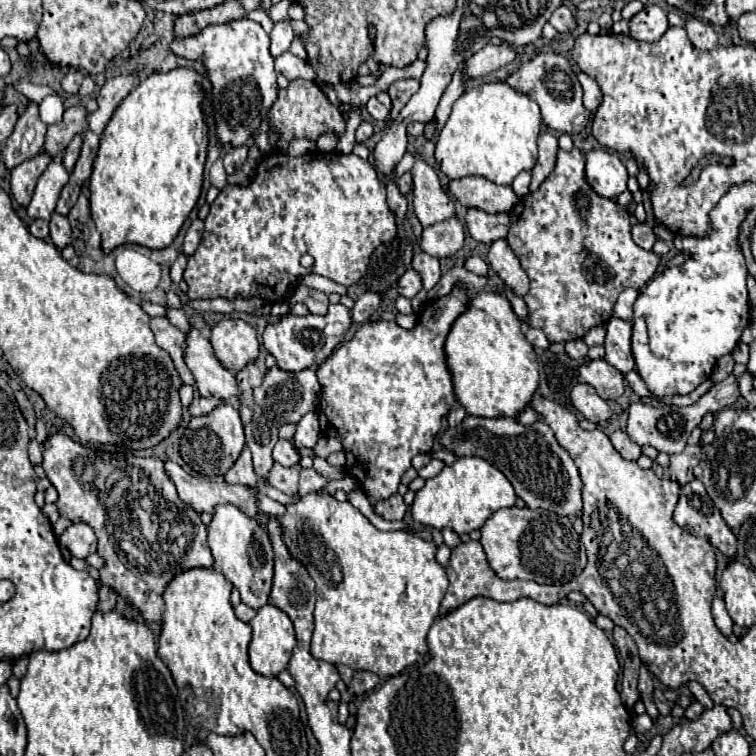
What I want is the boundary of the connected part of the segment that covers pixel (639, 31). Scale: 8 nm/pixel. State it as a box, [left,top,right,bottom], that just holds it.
[631,5,669,41]

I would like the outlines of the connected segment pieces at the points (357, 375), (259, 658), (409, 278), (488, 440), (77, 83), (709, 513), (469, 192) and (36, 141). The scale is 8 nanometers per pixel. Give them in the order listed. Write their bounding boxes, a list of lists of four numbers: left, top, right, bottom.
[[317,289,469,507],[249,603,295,677],[397,269,421,299],[441,415,583,519],[61,69,83,95],[673,479,737,557],[449,177,517,213],[3,101,47,169]]

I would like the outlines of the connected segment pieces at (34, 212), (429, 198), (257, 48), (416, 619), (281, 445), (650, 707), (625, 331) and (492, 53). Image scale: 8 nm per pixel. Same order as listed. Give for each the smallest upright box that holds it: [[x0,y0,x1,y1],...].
[[27,161,69,219],[413,151,455,227],[171,19,277,145],[279,493,447,677],[273,439,299,467],[639,663,659,719],[605,319,635,373],[463,43,515,79]]

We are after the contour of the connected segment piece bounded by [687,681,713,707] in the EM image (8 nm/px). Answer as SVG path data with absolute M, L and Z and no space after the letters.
M691 681L691 683L687 683L687 687L691 689L691 693L693 693L693 697L703 705L703 707L713 707L713 701L711 701L711 697L707 695L707 691L697 683L697 681Z

